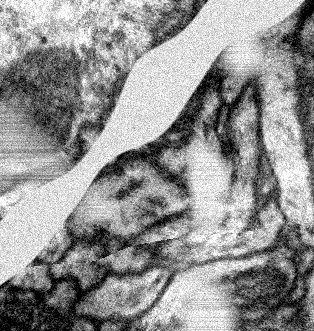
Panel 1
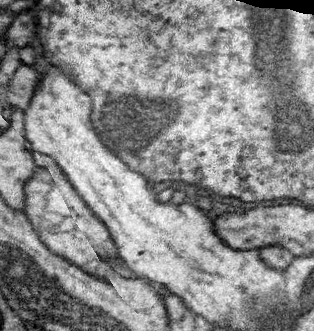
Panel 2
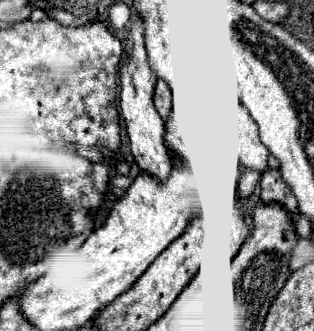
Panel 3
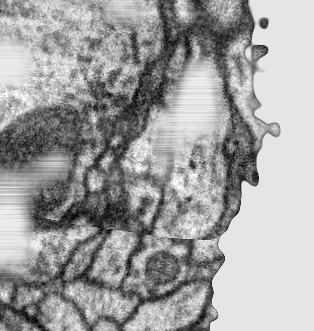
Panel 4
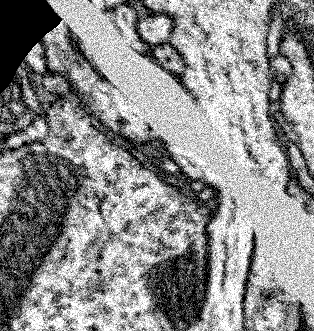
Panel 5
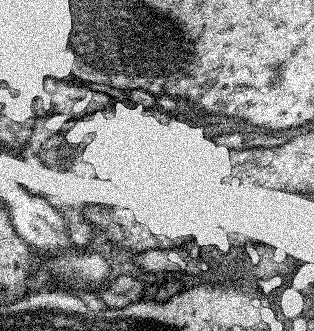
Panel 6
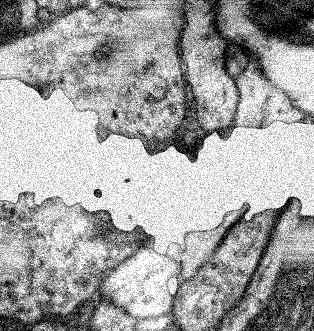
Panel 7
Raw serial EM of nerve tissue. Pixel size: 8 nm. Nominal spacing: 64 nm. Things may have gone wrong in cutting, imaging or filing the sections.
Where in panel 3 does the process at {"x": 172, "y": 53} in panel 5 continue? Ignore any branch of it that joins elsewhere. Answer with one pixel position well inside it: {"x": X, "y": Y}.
{"x": 163, "y": 102}

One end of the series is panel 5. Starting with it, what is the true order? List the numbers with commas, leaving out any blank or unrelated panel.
5, 2, 7, 3, 1, 4, 6

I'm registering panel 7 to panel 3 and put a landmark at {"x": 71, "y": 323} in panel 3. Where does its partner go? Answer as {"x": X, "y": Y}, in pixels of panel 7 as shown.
{"x": 165, "y": 301}

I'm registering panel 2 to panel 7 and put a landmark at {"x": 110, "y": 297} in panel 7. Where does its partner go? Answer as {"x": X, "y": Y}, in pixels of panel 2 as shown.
{"x": 53, "y": 94}

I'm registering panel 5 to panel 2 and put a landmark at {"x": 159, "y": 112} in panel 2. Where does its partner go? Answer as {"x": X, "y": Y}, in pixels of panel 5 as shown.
{"x": 143, "y": 280}

